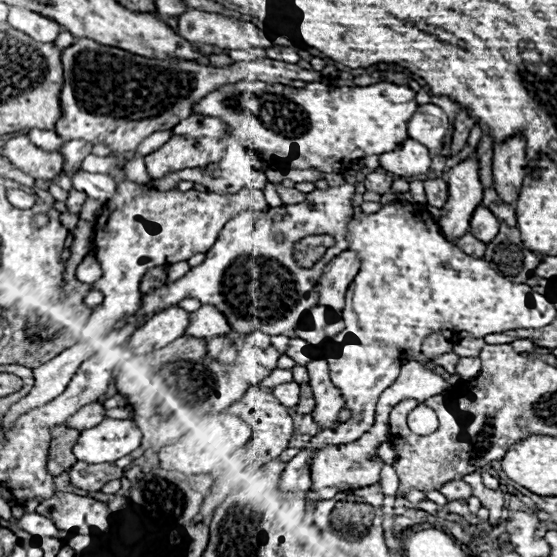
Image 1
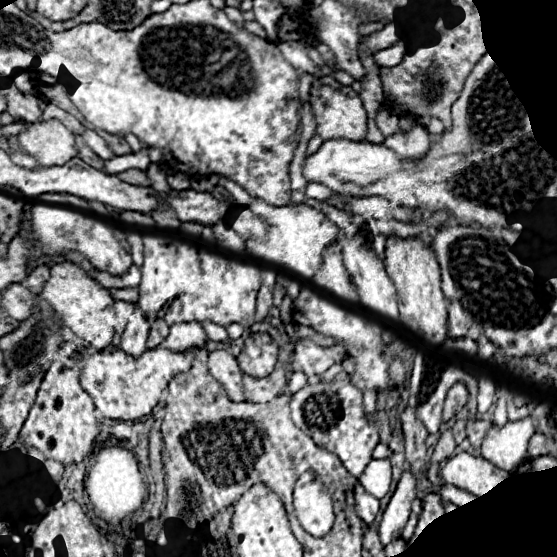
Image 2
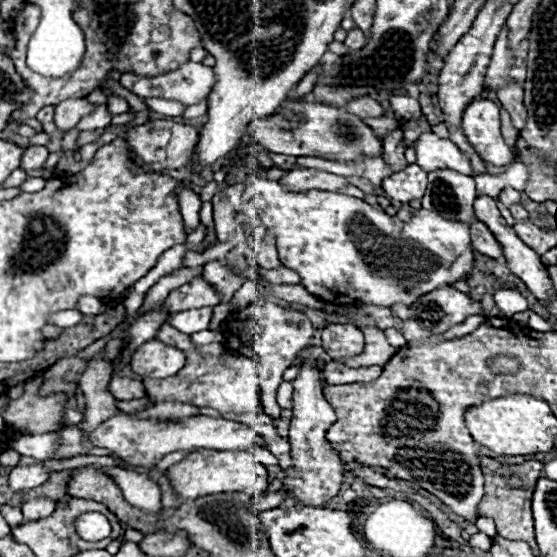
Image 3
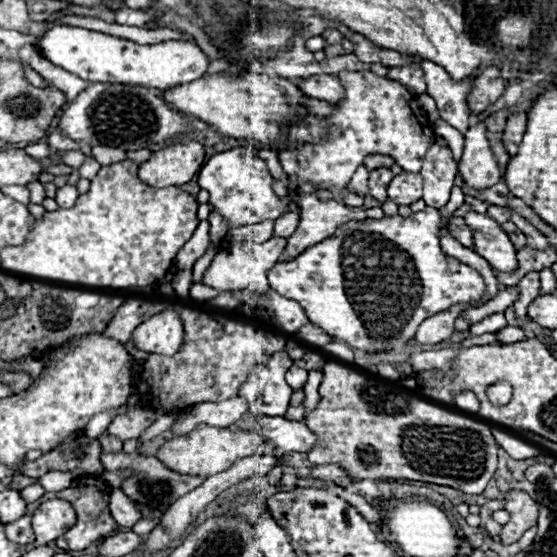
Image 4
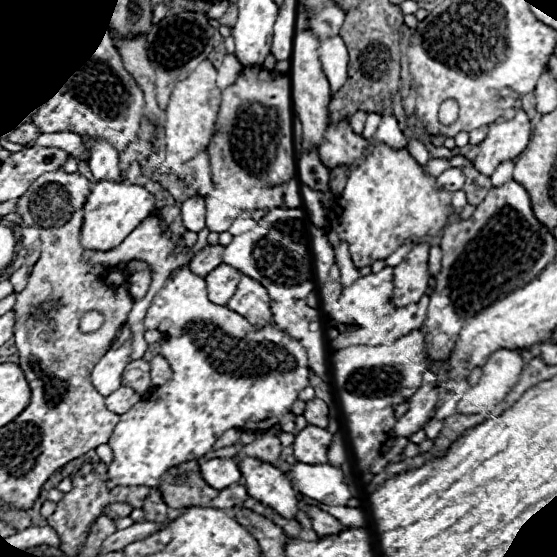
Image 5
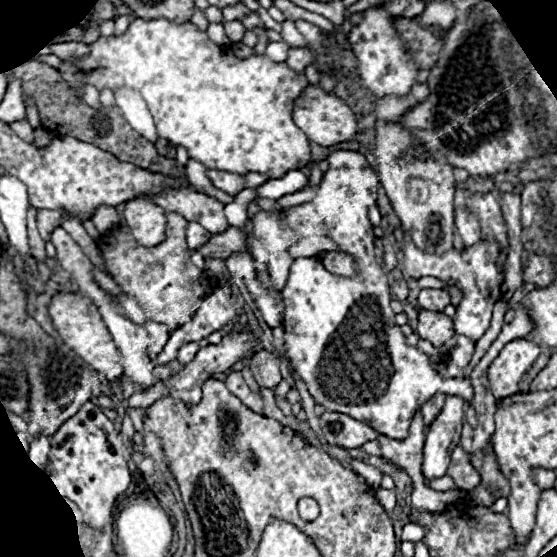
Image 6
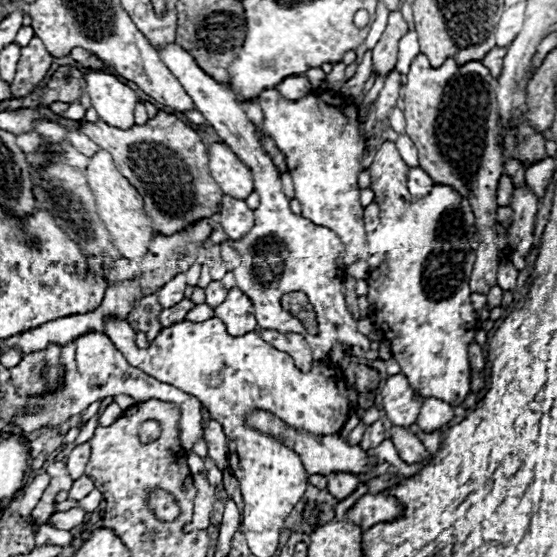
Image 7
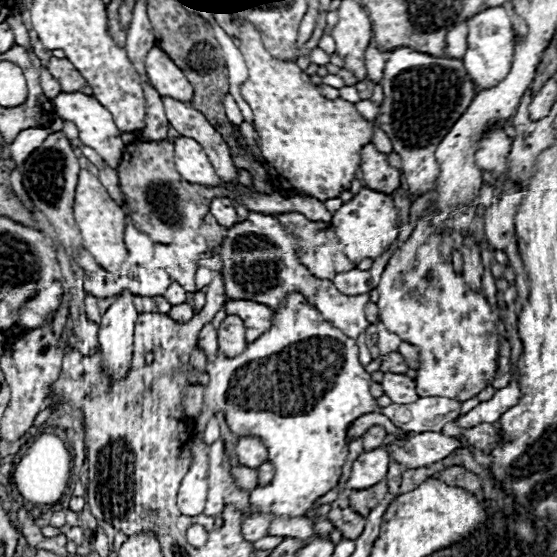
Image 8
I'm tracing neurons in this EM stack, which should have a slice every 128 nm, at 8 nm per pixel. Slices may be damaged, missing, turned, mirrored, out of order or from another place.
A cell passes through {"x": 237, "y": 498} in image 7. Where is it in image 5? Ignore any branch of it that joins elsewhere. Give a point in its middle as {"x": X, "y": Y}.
{"x": 76, "y": 510}

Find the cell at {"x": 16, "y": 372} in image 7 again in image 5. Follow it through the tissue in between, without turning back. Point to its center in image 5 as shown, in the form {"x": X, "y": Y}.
{"x": 63, "y": 421}

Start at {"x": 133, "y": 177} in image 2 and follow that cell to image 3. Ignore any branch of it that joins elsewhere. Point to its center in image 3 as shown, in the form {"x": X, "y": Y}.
{"x": 101, "y": 405}

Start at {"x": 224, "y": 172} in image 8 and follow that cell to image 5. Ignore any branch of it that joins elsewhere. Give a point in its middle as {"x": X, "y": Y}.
{"x": 310, "y": 93}

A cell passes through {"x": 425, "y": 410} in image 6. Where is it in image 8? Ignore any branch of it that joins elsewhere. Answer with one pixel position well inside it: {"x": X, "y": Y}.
{"x": 373, "y": 438}

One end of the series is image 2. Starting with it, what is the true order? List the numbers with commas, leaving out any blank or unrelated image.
2, 3, 6, 4, 8, 5, 1, 7

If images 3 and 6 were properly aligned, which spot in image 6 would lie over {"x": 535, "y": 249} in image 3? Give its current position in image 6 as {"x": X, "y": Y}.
{"x": 451, "y": 471}

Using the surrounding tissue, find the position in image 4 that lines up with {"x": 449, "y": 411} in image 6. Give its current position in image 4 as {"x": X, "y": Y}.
{"x": 480, "y": 228}

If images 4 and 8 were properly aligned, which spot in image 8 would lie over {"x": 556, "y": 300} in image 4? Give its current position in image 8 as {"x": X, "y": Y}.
{"x": 314, "y": 553}

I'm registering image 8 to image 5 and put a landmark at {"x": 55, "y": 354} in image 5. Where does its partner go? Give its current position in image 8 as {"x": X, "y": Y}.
{"x": 146, "y": 511}

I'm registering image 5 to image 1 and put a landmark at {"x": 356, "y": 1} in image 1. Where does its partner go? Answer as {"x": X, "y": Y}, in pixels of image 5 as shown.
{"x": 449, "y": 513}

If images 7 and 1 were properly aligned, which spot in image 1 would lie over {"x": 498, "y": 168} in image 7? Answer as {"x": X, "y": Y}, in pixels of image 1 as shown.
{"x": 172, "y": 46}

